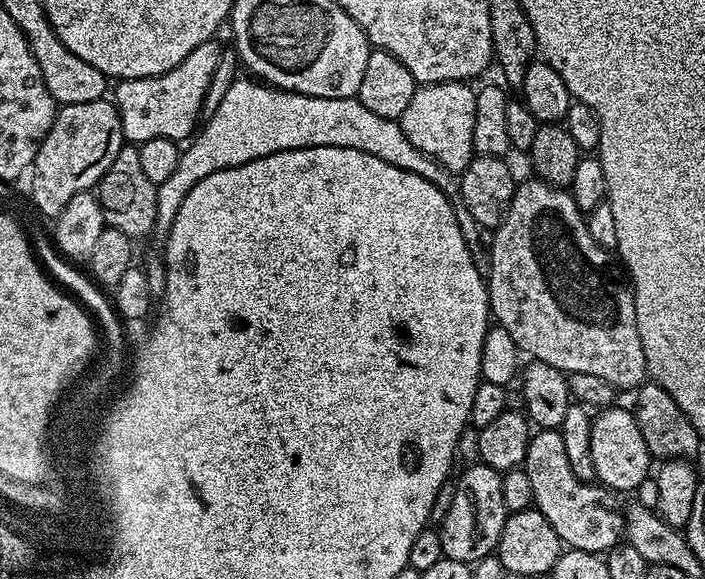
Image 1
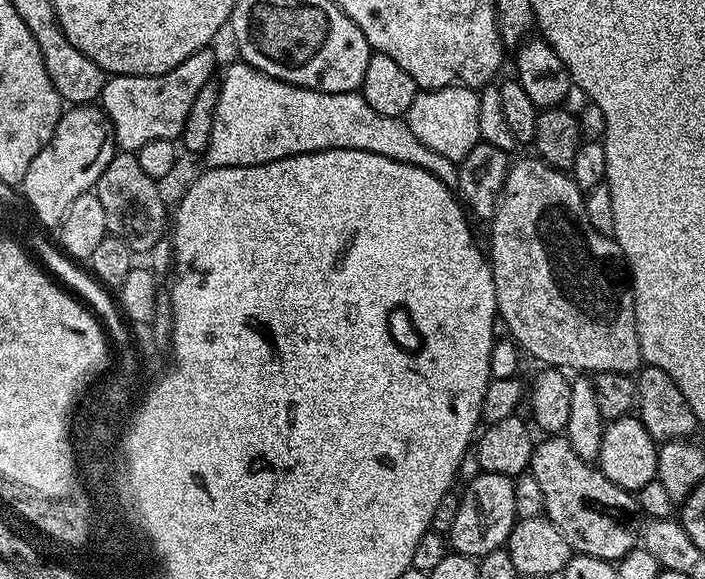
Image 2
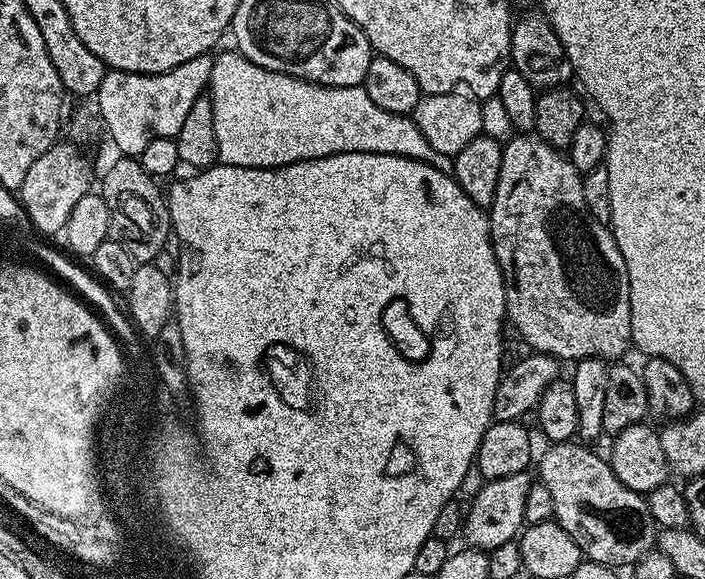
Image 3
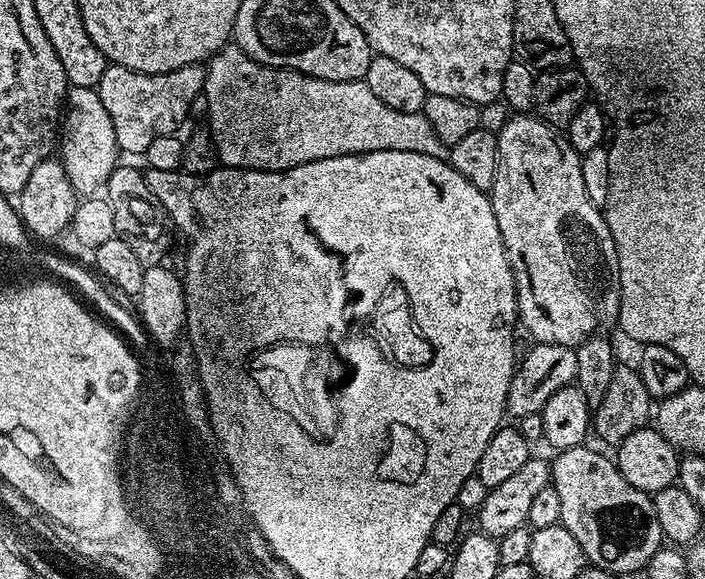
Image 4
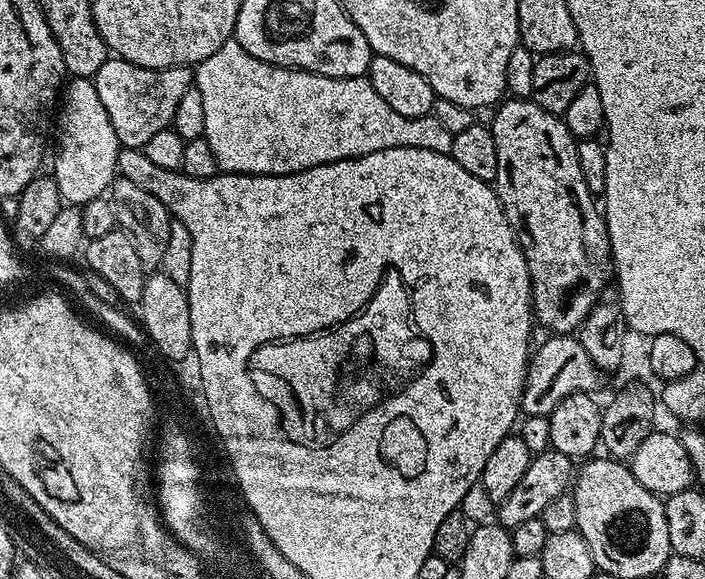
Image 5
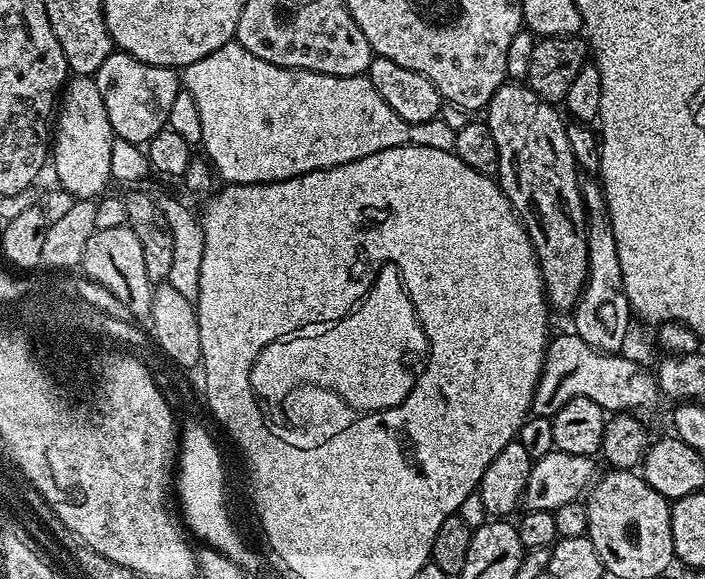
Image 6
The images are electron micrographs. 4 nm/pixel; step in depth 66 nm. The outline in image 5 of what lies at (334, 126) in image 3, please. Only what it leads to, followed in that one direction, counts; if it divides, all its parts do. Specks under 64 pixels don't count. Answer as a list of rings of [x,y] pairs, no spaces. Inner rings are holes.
[[[234,38],[226,41],[222,46],[218,46],[218,50],[214,50],[214,54],[210,54],[210,58],[195,65],[194,86],[202,94],[203,113],[205,114],[203,140],[213,151],[220,172],[237,172],[247,176],[285,176],[330,162],[355,160],[358,156],[374,154],[378,150],[390,150],[391,148],[421,148],[422,150],[434,150],[438,154],[449,154],[452,151],[453,135],[446,130],[445,126],[442,126],[436,116],[429,114],[422,118],[405,118],[403,114],[398,114],[379,96],[378,90],[374,90],[374,86],[370,86],[367,75],[354,78],[330,78],[329,76],[319,76],[313,72],[301,72],[298,68],[278,68],[274,64],[267,64],[254,58],[254,54],[247,52]]]

